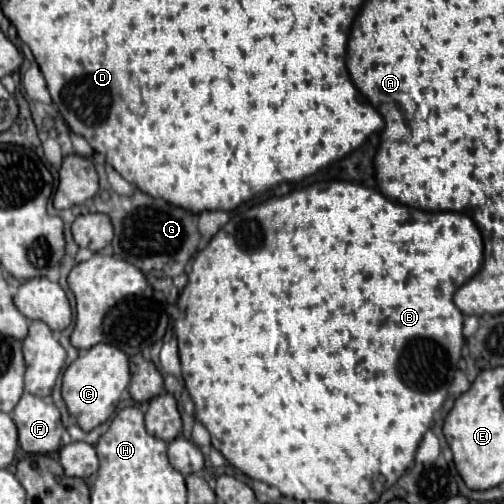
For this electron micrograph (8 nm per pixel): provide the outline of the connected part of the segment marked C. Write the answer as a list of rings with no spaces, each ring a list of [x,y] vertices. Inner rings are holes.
[[[96,344],[66,368],[62,376],[62,398],[66,400],[68,412],[76,418],[76,424],[90,432],[112,416],[120,402],[120,394],[128,388],[128,382],[130,382],[128,356],[116,346]]]

